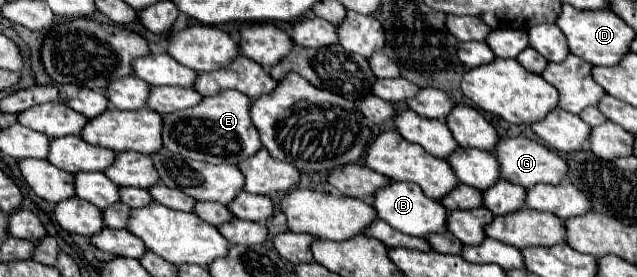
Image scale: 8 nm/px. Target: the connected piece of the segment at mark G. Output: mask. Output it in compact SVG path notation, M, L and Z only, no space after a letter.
M509 137L509 139L499 139L497 145L491 151L499 163L501 169L501 179L521 185L521 187L533 187L537 183L551 183L557 185L565 173L567 173L567 165L565 161L551 149L547 149L545 145L539 145L533 139L527 137Z

